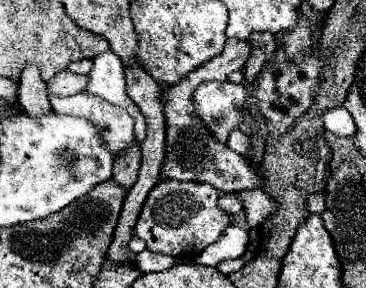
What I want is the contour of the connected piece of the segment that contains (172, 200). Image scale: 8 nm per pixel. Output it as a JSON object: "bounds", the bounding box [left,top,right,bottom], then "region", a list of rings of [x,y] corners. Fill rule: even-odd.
{"bounds":[134,179,234,259],"region":[[[162,179],[150,191],[138,217],[138,225],[134,227],[134,235],[146,241],[146,247],[154,253],[196,259],[204,247],[218,241],[226,227],[234,225],[234,217],[218,207],[218,197],[218,189],[212,185]]]}

